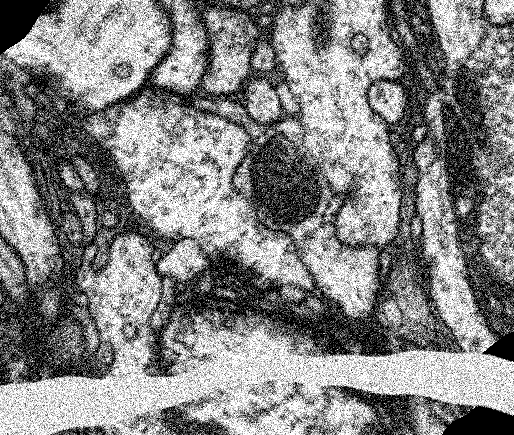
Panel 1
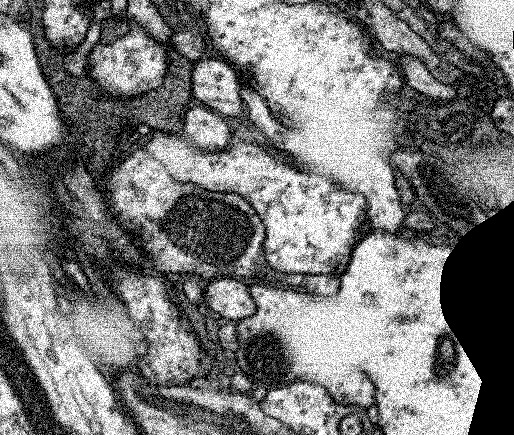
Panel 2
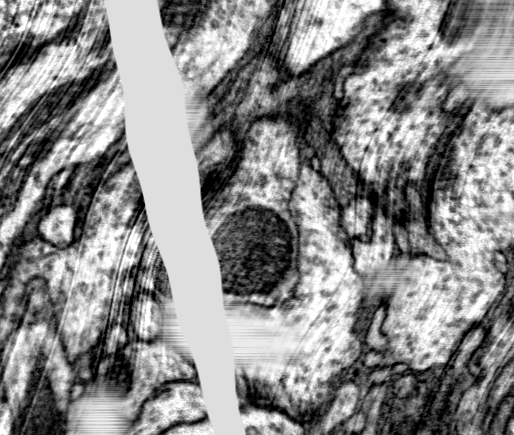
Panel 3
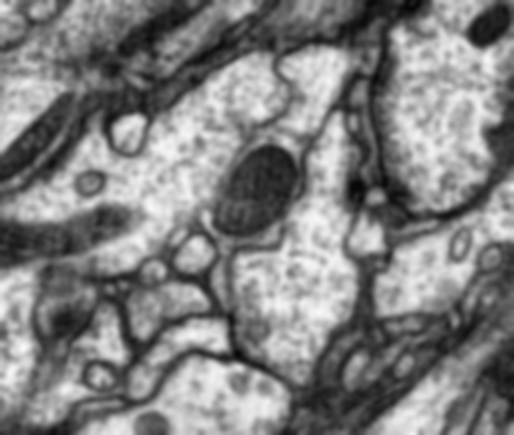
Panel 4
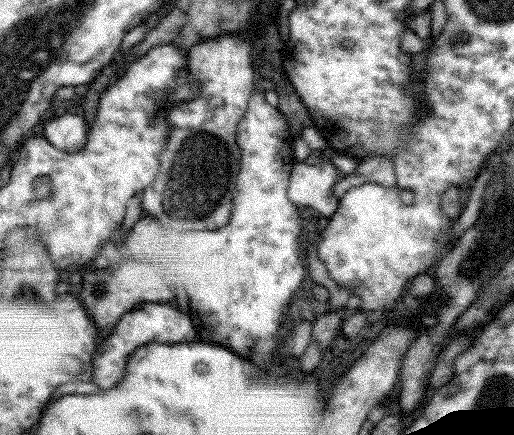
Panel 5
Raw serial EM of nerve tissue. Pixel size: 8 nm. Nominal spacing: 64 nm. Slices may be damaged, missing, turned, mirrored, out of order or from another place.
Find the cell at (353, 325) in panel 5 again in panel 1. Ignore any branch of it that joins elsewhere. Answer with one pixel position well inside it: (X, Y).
(73, 230)

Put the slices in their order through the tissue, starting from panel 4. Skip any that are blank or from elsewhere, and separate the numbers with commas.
4, 1, 5, 3, 2

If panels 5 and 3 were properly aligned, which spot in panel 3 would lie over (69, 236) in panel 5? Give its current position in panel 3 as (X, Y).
(76, 332)

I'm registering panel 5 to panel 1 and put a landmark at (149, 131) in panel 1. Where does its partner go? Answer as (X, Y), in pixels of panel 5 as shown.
(236, 317)

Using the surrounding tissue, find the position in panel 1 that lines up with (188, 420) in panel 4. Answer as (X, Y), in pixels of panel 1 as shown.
(103, 9)

